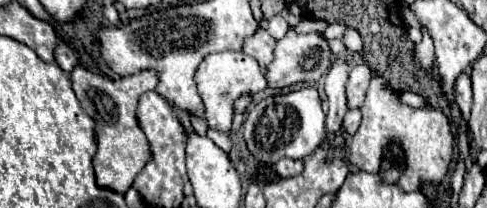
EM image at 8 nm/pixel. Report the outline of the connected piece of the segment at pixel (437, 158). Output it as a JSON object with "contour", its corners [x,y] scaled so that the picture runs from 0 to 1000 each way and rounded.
{"contour":[[[762,341],[762,399],[741,543],[745,543],[745,582],[737,630],[725,649],[717,707],[717,784],[725,784],[741,822],[774,832],[782,803],[786,726],[795,716],[795,697],[815,688],[832,726],[836,813],[840,841],[848,851],[848,880],[864,880],[864,870],[893,889],[906,880],[934,726],[934,649],[910,534],[877,505],[860,524],[840,514],[815,466],[815,447],[799,418],[799,389],[778,341]]]}

